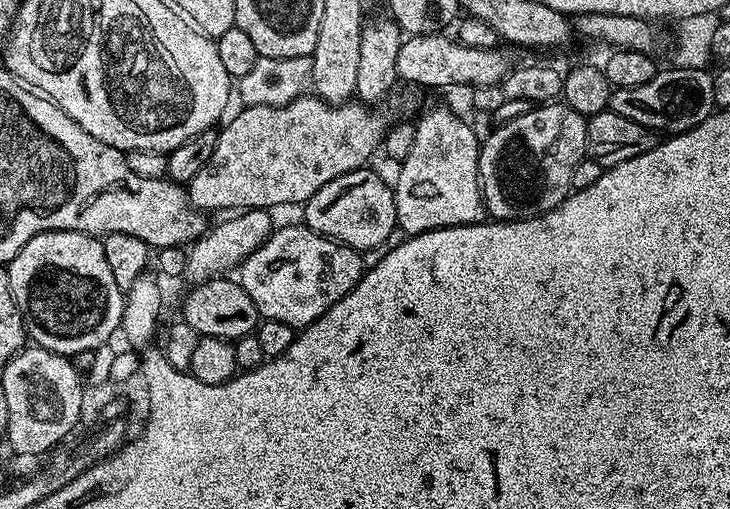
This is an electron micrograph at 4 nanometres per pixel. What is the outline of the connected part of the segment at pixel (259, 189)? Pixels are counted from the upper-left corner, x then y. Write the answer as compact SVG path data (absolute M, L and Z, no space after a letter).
M315 94L302 95L298 97L297 100L290 101L286 106L278 106L277 108L274 106L254 106L253 108L244 106L239 110L241 112L238 113L228 125L225 123L223 127L219 129L216 137L216 145L214 146L214 154L210 154L210 162L206 162L206 166L202 166L202 170L198 170L198 174L194 174L192 181L186 185L188 201L205 214L220 212L223 208L234 208L230 210L275 210L274 208L280 208L283 204L302 206L315 192L322 190L322 186L326 186L326 182L330 182L330 178L338 178L350 170L358 170L359 168L365 167L365 165L369 163L368 159L370 159L375 152L379 153L381 151L384 142L384 133L386 131L386 123L384 124L383 118L376 113L376 110L369 107L369 105L359 102L328 104Z

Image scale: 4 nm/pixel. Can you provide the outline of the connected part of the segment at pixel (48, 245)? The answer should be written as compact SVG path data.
M40 232L34 238L30 238L30 242L26 242L26 246L22 246L22 250L18 250L16 257L8 261L6 267L8 277L10 278L10 290L14 294L14 302L24 316L27 339L35 347L45 348L51 352L57 352L59 356L70 358L79 352L92 352L101 348L102 345L109 343L113 339L112 335L117 335L118 329L121 327L120 319L123 316L126 292L125 289L118 286L118 282L114 282L114 273L110 271L110 266L106 262L106 250L104 249L103 239L89 236L87 232Z

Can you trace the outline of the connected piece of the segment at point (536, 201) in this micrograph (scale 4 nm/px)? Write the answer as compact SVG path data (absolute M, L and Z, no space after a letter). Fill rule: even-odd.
M563 102L533 106L526 114L518 114L505 124L497 124L492 133L483 137L478 158L480 193L484 196L487 215L496 222L529 220L554 210L573 191L574 166L586 159L586 117L570 110Z

